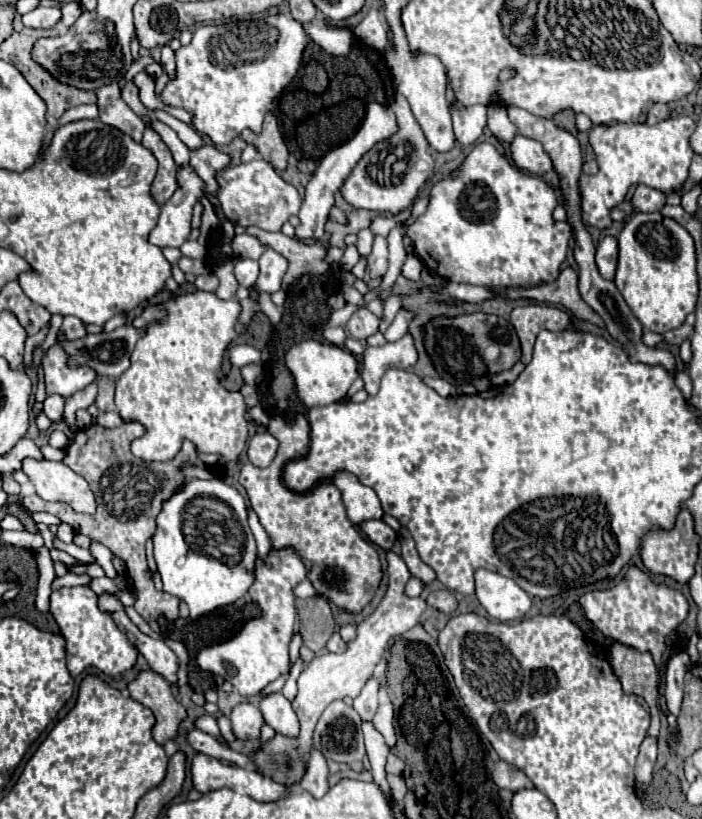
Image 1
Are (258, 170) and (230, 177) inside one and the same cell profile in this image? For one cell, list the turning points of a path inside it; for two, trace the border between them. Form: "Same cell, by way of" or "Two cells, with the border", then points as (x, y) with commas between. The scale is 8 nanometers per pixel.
Same cell, by way of (244, 170)

